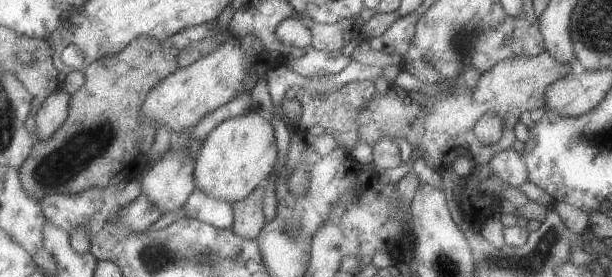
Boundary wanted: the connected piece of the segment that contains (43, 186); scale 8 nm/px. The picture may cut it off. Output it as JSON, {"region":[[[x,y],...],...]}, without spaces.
{"region":[[[142,35],[124,51],[89,65],[83,71],[85,83],[72,96],[66,123],[48,139],[37,140],[32,155],[19,169],[24,189],[42,201],[49,195],[76,195],[94,187],[118,185],[143,174],[158,123],[142,121],[142,105],[162,80],[179,70],[180,53],[171,37],[158,41]]]}

